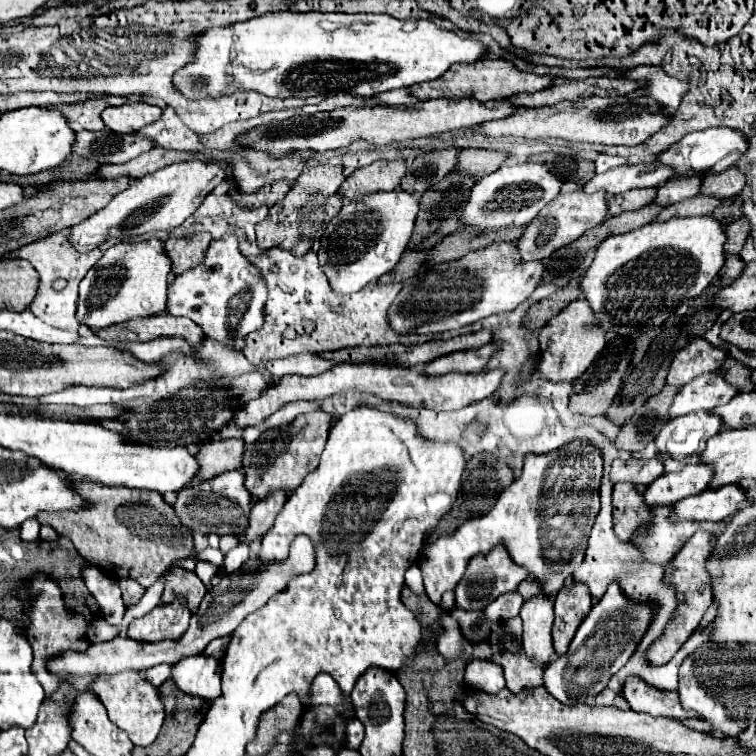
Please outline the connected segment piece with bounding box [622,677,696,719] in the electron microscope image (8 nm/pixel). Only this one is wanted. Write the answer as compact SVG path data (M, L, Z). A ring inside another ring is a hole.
M628 677L624 689L624 699L630 703L634 711L648 713L654 717L672 717L672 719L694 719L694 713L688 713L680 707L678 693L658 691L646 685L640 677Z

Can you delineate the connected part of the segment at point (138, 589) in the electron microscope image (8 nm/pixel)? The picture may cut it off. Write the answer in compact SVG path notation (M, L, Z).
M119 578L119 586L123 600L130 606L137 604L146 592L143 586L131 578Z

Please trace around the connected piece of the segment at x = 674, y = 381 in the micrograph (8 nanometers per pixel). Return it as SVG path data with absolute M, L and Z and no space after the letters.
M692 339L678 355L674 355L666 383L672 387L682 387L690 383L694 377L720 369L726 359L726 351L712 347L706 339Z

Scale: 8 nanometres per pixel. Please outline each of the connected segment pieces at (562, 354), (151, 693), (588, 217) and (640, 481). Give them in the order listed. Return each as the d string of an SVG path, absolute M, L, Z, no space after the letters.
M576 299L570 305L566 305L556 317L552 317L542 329L540 329L540 361L538 361L538 373L552 381L552 383L572 383L576 381L586 367L598 357L598 353L604 349L606 339L604 331L598 329L598 323L594 321L592 309L584 299Z
M124 671L118 675L100 675L98 679L94 679L90 689L98 695L98 699L108 709L112 723L116 723L122 731L126 731L134 745L146 747L154 743L164 723L164 707L158 699L158 689L150 685L138 671Z
M574 191L568 195L558 195L554 201L550 201L524 229L522 237L516 241L516 251L524 261L542 261L546 257L550 257L550 253L562 245L568 245L572 241L576 241L584 231L596 227L598 223L602 223L608 215L606 209L606 195L600 193L592 193L586 195L582 191Z
M616 459L610 469L610 483L616 485L620 481L626 481L626 483L634 483L636 487L646 487L662 473L664 471L662 471L660 459L650 459L650 461L638 461L638 459L620 461L620 459Z

